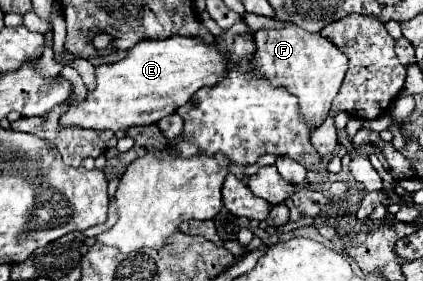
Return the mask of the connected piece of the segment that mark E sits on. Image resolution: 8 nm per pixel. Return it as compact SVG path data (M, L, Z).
M172 36L166 40L142 40L130 48L124 60L96 68L96 88L86 94L84 102L70 106L60 118L60 124L112 132L140 124L154 124L174 114L200 88L216 86L226 72L226 52L220 52L216 46L210 46L200 38Z

